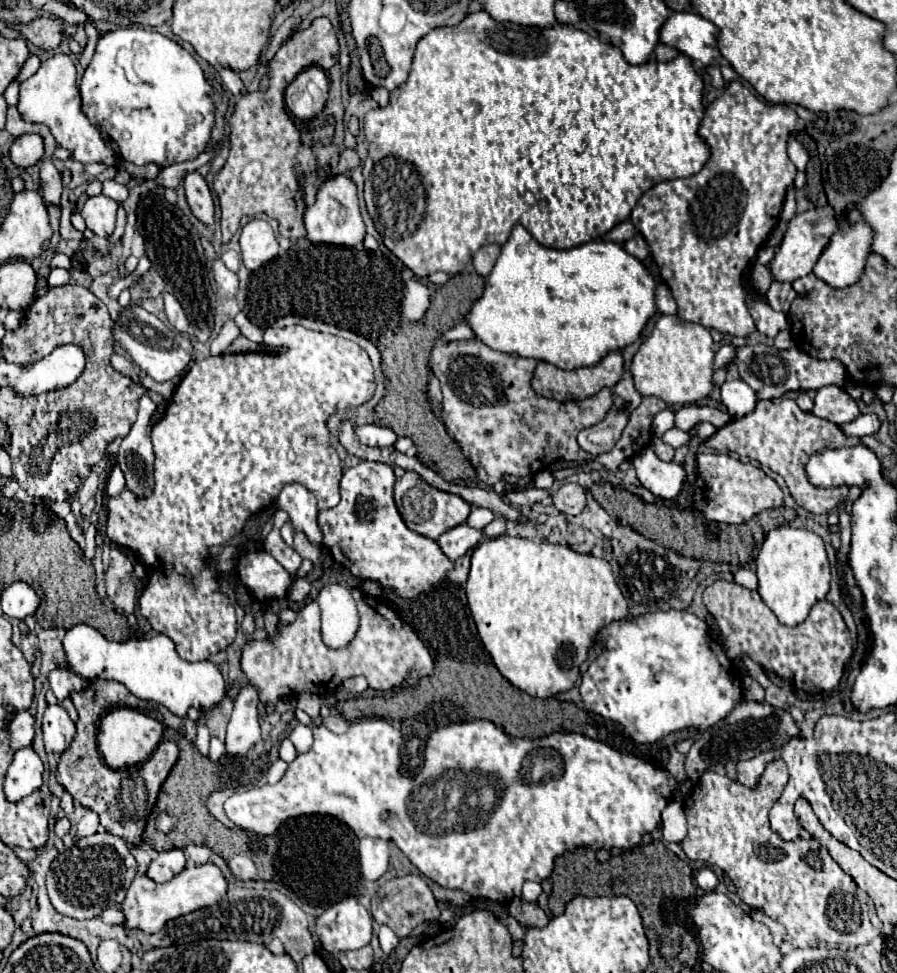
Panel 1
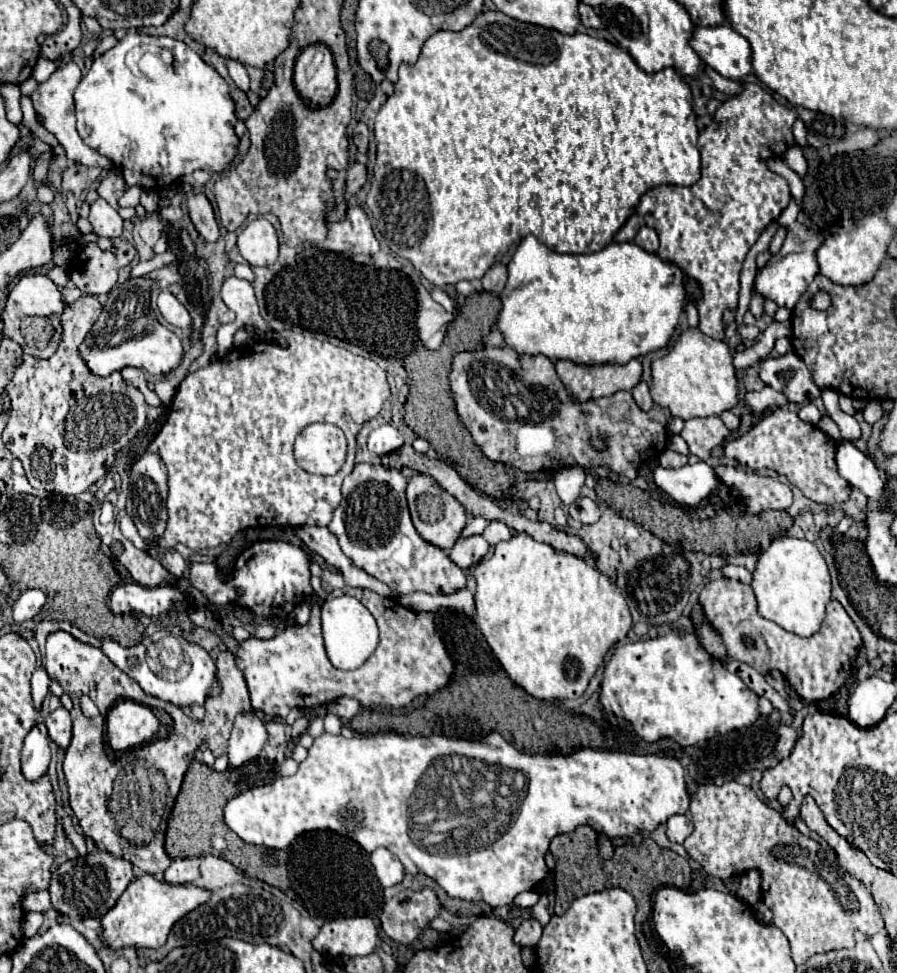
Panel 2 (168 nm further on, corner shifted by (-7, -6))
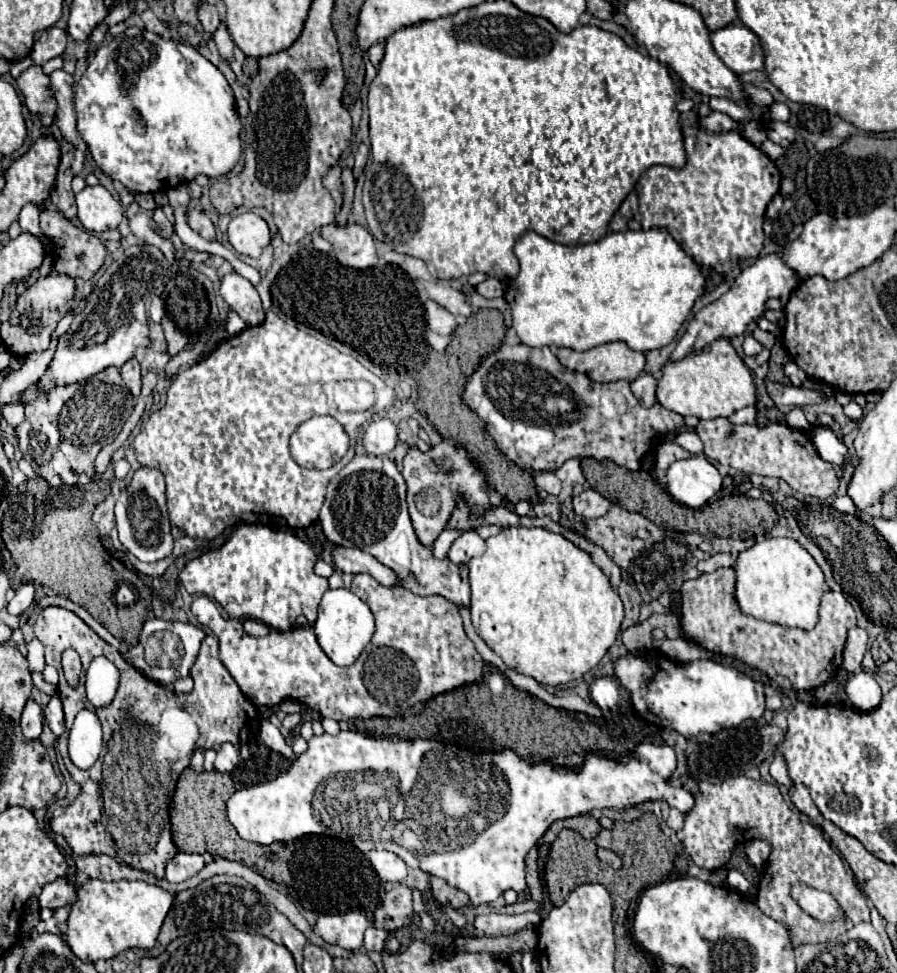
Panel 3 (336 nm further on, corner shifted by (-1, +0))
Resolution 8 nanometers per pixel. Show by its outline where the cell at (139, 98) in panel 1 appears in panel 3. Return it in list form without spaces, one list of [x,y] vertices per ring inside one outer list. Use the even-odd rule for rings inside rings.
[[[129,28],[129,30],[125,30],[125,42],[113,40],[113,42],[107,42],[97,48],[95,56],[89,60],[89,66],[75,88],[75,110],[77,110],[77,130],[79,130],[81,138],[85,140],[85,144],[89,146],[89,152],[91,152],[95,164],[109,178],[123,182],[131,192],[157,192],[163,188],[169,190],[169,188],[191,182],[197,174],[205,174],[207,178],[219,178],[219,176],[231,172],[241,156],[241,140],[239,140],[241,120],[239,120],[239,114],[235,108],[233,90],[227,84],[225,76],[207,58],[203,58],[199,54],[199,50],[195,50],[193,46],[175,42],[175,40],[165,40],[159,34],[153,34],[149,30]]]

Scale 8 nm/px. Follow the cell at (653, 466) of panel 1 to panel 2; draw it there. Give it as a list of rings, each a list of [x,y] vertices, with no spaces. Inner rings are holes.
[[[703,460],[675,470],[657,466],[653,470],[653,480],[675,502],[687,506],[697,506],[719,484],[713,468],[707,466]]]

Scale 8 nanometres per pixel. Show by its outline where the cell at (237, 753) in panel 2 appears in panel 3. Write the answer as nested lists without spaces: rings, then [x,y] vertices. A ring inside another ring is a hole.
[[[223,744],[221,750],[217,752],[217,758],[215,758],[215,770],[217,772],[231,772],[237,764],[239,764],[239,750],[233,746],[233,744]]]

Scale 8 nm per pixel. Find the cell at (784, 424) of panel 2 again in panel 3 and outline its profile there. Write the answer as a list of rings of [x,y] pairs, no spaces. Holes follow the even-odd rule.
[[[723,420],[723,422],[703,424],[703,430],[699,424],[695,432],[705,444],[707,458],[719,460],[721,464],[731,466],[735,470],[743,470],[743,472],[751,472],[759,476],[783,478],[793,490],[797,490],[803,496],[811,496],[811,498],[833,496],[839,488],[839,478],[833,472],[833,466],[817,454],[809,438],[809,432],[805,430],[795,430],[795,428],[789,428],[787,424],[777,424],[777,422],[771,426],[759,428],[759,426],[747,426],[747,424],[735,426],[729,420]],[[705,432],[715,432],[715,434],[705,434]],[[705,438],[713,438],[709,446]]]

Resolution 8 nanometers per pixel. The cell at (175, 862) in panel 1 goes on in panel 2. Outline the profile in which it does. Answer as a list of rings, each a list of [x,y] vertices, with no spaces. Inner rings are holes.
[[[175,858],[163,872],[163,880],[169,884],[187,884],[199,878],[199,858]]]

